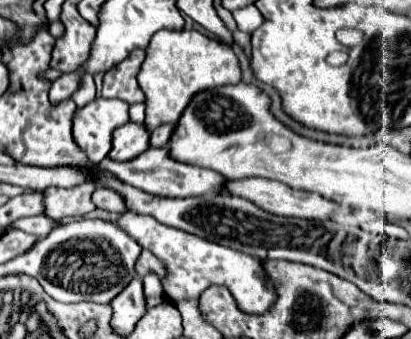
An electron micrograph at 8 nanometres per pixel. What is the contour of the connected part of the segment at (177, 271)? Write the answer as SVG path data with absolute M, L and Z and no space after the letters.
M126 211L120 215L116 223L130 237L134 237L140 247L150 249L164 263L166 275L162 277L162 287L164 287L164 295L172 303L182 301L182 297L190 297L190 299L200 297L202 291L208 289L210 285L222 285L230 289L238 307L244 309L246 315L264 315L270 311L270 307L278 297L278 293L272 287L272 281L268 281L264 273L256 273L256 271L264 271L262 261L258 261L256 257L238 253L234 249L226 249L222 245L214 245L212 241L204 241L180 229L166 227L150 215L138 215Z

